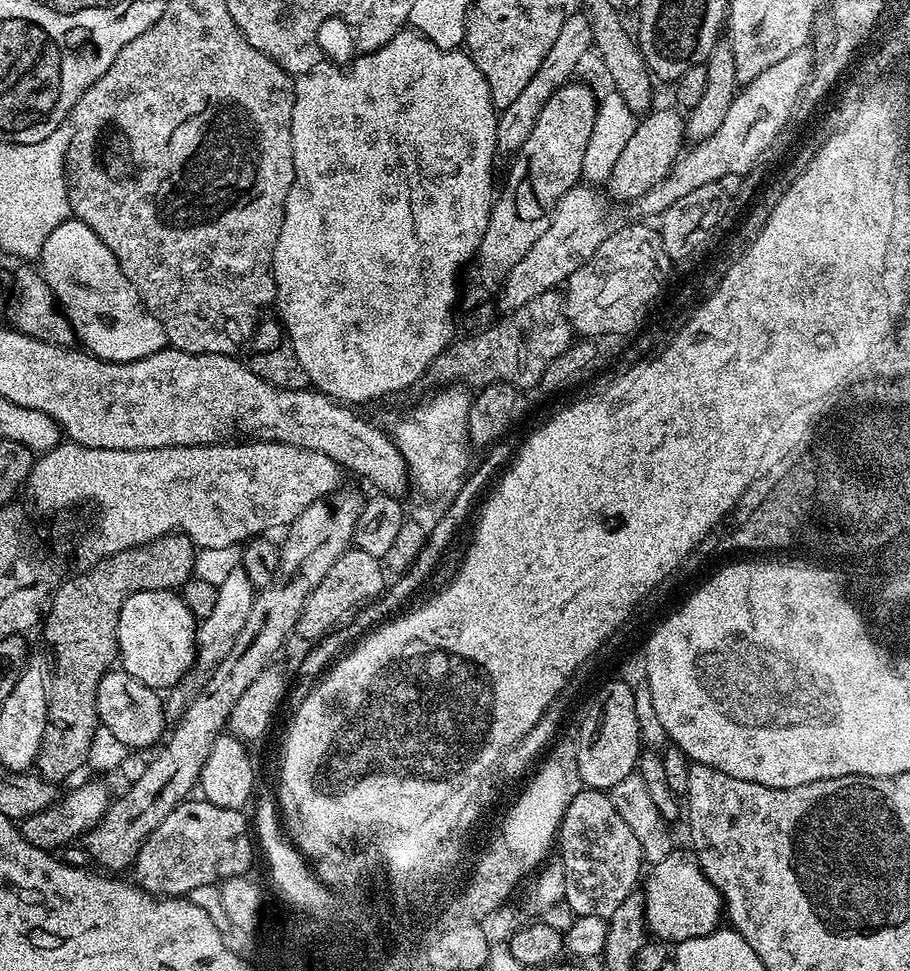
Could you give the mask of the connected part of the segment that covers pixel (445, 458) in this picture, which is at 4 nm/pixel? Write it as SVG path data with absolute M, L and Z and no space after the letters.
M444 386L424 400L409 416L400 416L390 427L396 449L404 456L411 479L428 496L440 496L447 488L455 489L469 471L468 411L472 396L463 387Z

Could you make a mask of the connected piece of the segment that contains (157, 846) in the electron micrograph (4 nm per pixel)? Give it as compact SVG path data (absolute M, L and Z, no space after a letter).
M187 798L166 815L144 845L134 863L135 883L145 892L164 898L187 897L194 886L219 885L221 880L243 876L252 864L254 833L241 809L214 806L210 801Z

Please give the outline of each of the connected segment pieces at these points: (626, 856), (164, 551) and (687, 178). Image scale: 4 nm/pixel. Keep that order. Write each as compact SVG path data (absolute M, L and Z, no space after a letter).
M581 790L577 793L576 797L566 806L564 817L561 820L559 833L558 833L558 859L562 866L565 867L566 888L563 903L570 906L570 910L576 913L577 916L603 916L605 918L614 914L614 910L618 910L618 906L622 906L622 902L626 902L626 898L637 889L637 886L642 880L642 868L640 872L640 866L645 863L643 850L639 846L637 838L634 833L627 826L626 821L622 818L622 815L615 809L614 802L611 795L604 790Z
M173 534L170 536L160 536L156 540L149 540L146 544L139 544L133 548L127 548L106 557L105 560L100 560L97 564L91 565L81 576L72 576L64 585L61 583L59 587L51 593L50 603L46 608L46 615L42 620L42 629L44 628L44 640L52 647L52 660L56 665L50 668L50 683L48 685L48 725L42 734L42 742L40 749L36 755L35 771L39 773L44 780L53 782L63 782L67 776L72 776L80 767L88 764L88 755L91 752L91 744L95 740L96 729L101 727L100 719L98 718L98 710L96 709L96 695L98 694L98 682L102 682L102 678L110 669L117 663L118 649L116 646L116 631L118 630L118 614L122 610L122 602L126 602L126 598L130 598L130 594L138 594L142 590L154 590L155 588L167 588L169 590L179 589L180 585L185 584L187 580L193 579L193 568L195 566L195 558L197 547L192 543L189 536L183 534Z
M807 47L800 48L794 54L790 54L787 58L782 58L780 62L776 62L774 66L764 70L762 74L758 74L752 80L747 81L732 100L730 107L726 110L725 121L722 126L718 126L718 130L714 130L714 134L710 134L710 138L699 141L695 145L693 152L685 151L676 164L672 167L672 171L668 173L666 178L662 178L662 182L658 182L658 186L654 186L650 190L646 190L646 194L642 194L634 202L634 208L641 212L641 217L652 218L648 216L663 217L664 211L670 206L674 206L674 202L678 202L678 198L686 198L686 194L690 194L690 190L694 190L703 184L719 184L727 181L727 176L745 175L749 166L756 166L760 160L760 155L775 142L781 139L785 133L787 122L796 112L796 107L801 101L801 94L807 89L810 82L810 73L814 64L814 56L808 52Z

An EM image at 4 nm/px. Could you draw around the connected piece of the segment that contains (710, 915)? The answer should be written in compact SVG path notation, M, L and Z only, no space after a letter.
M673 850L668 857L651 865L647 869L642 891L644 921L655 939L657 936L660 940L672 940L673 945L678 945L690 938L708 936L721 927L725 915L724 899L691 855L683 856L679 850Z

